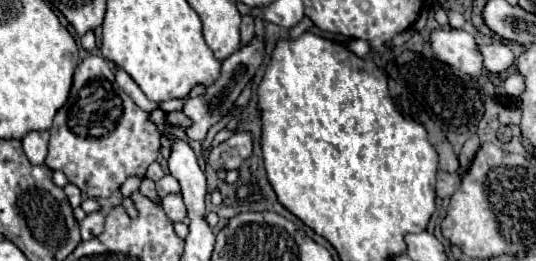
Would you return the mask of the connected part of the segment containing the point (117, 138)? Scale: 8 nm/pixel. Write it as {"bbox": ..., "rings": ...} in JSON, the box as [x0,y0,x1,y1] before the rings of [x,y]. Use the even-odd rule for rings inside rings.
{"bbox":[44,56,160,198],"rings":[[[88,56],[80,62],[74,72],[72,92],[68,102],[56,112],[50,130],[50,148],[44,164],[50,170],[60,170],[66,174],[70,184],[76,184],[90,198],[108,198],[114,194],[130,176],[144,178],[148,166],[158,158],[160,152],[160,132],[148,120],[148,112],[140,110],[134,100],[118,86],[114,80],[114,70],[102,56]]]}

